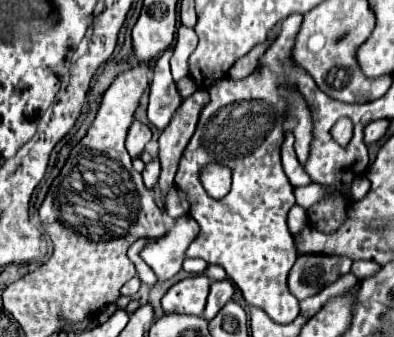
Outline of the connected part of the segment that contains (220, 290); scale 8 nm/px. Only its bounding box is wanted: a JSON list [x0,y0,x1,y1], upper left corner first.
[203,279,233,321]

